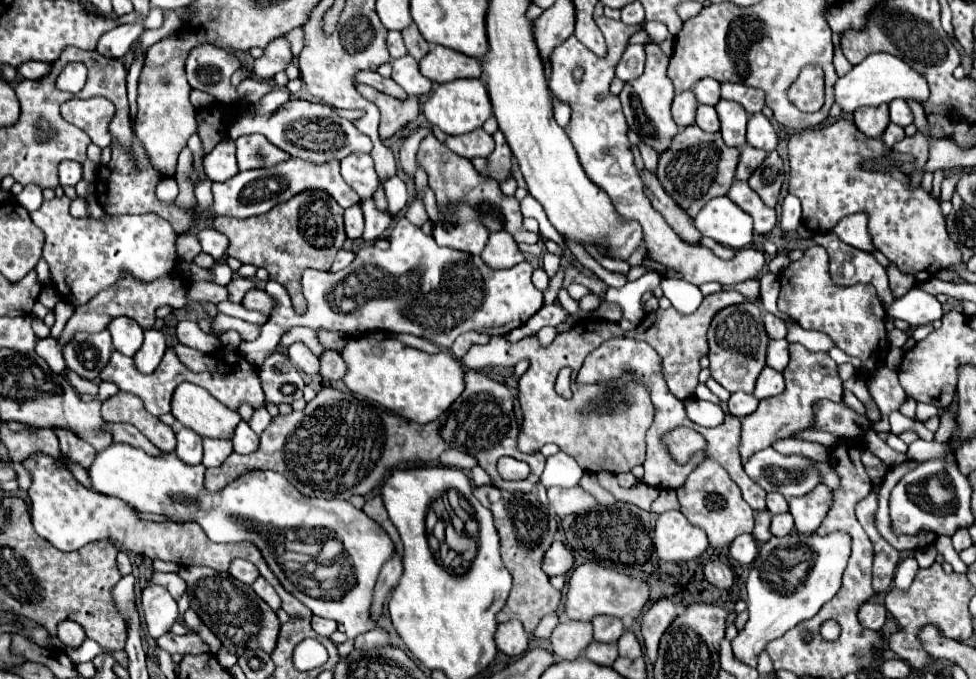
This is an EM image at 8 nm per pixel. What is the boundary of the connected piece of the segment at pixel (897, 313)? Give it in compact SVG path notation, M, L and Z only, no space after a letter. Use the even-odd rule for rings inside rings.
M913 287L905 297L893 301L887 307L887 315L893 319L903 319L911 327L927 325L943 317L943 305L929 293Z

